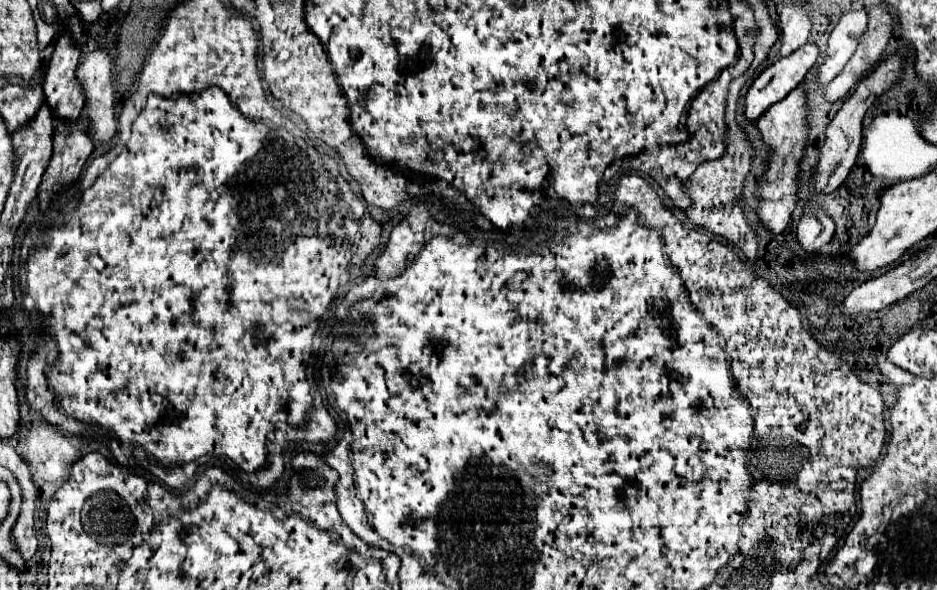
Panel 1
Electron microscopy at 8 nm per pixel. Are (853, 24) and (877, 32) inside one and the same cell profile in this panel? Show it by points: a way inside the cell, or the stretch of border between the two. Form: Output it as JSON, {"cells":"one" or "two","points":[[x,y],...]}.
{"cells":"two","points":[[826,85],[845,69],[849,60],[857,51],[860,39],[868,28],[868,12]]}

